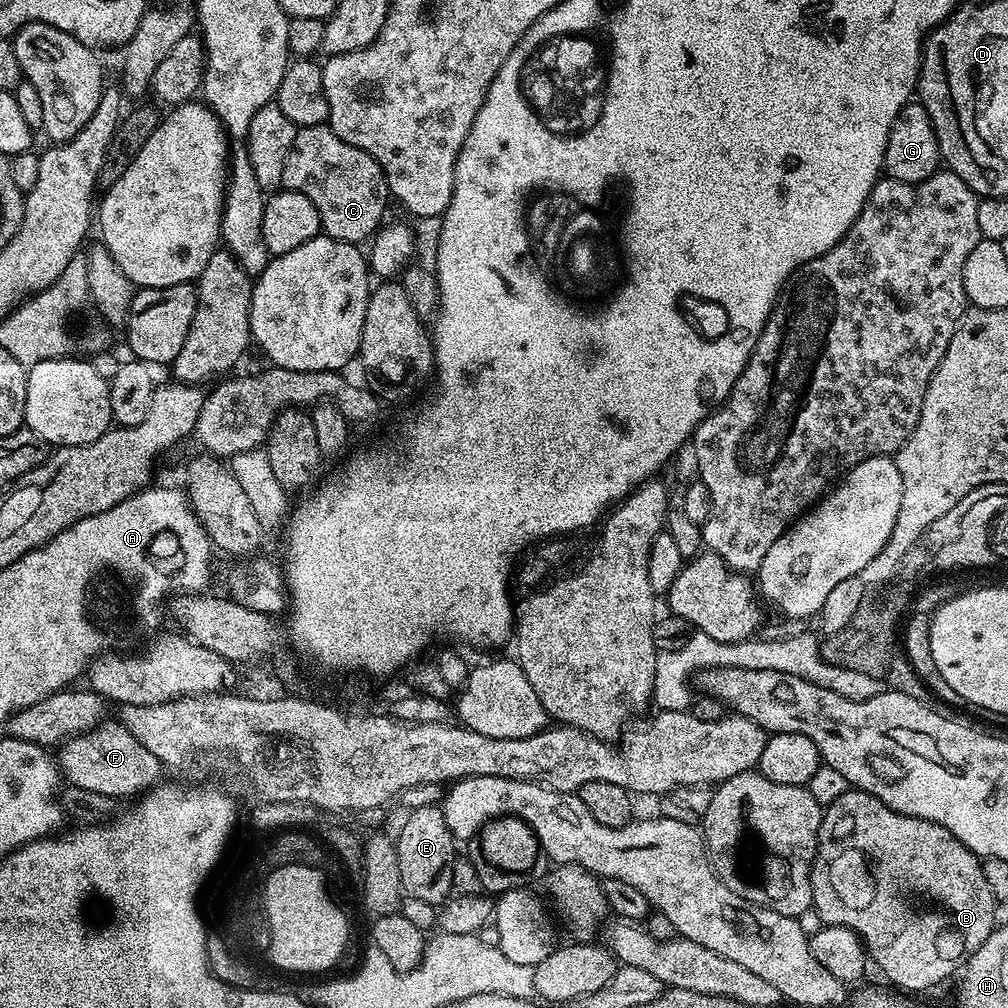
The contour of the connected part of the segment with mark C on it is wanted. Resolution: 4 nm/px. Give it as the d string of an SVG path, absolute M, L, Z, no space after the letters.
M327 123L306 126L297 131L292 152L286 154L282 185L287 191L306 194L306 198L314 202L323 235L357 246L363 245L364 239L367 241L375 237L385 219L384 211L390 205L388 183L382 166L378 166L366 150L358 150L342 142L342 138L338 138Z

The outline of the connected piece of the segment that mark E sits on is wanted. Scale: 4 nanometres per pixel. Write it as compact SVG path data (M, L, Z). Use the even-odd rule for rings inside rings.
M436 804L411 809L407 815L409 816L405 818L404 825L400 828L400 833L395 833L394 836L396 854L398 856L400 891L404 896L422 898L422 902L430 902L439 906L449 899L450 893L453 891L452 864L454 853L452 854L452 844L454 845L454 838L446 826L446 818L442 814L442 810Z

